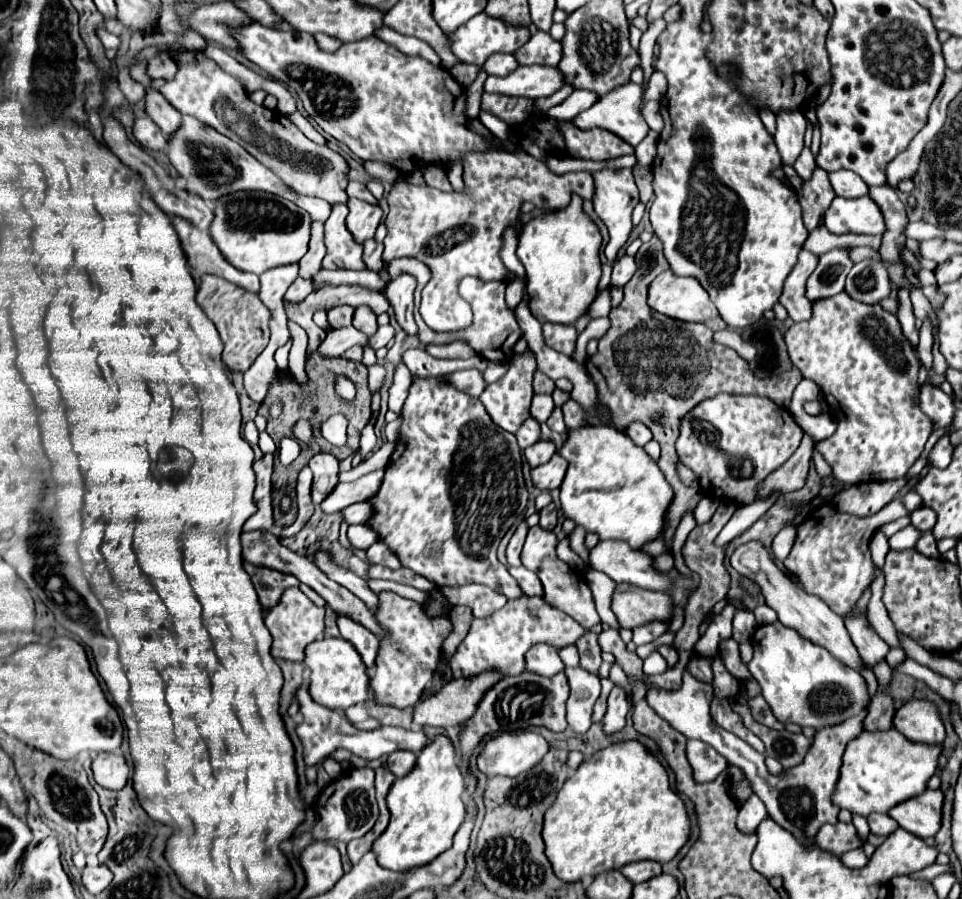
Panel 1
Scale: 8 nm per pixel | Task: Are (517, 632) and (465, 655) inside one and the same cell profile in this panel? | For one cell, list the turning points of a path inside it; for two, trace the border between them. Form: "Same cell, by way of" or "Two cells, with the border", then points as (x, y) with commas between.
Same cell, by way of (481, 644)

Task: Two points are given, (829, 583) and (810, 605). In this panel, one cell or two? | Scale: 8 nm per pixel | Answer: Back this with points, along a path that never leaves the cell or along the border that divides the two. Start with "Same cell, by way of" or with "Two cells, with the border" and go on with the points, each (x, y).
Two cells, with the border (780, 565), (807, 593), (816, 595), (830, 608), (833, 608), (835, 613), (843, 616), (845, 627), (853, 643), (857, 646), (861, 659), (866, 663)

